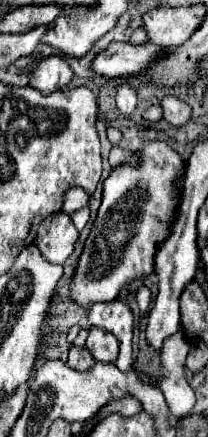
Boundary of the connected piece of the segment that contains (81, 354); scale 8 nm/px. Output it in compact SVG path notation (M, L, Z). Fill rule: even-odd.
M72 345L72 347L70 347L68 365L70 365L72 369L86 371L86 369L90 369L94 363L96 363L96 361L94 361L94 357L88 353L88 349L86 349L86 347L76 347L76 345Z

